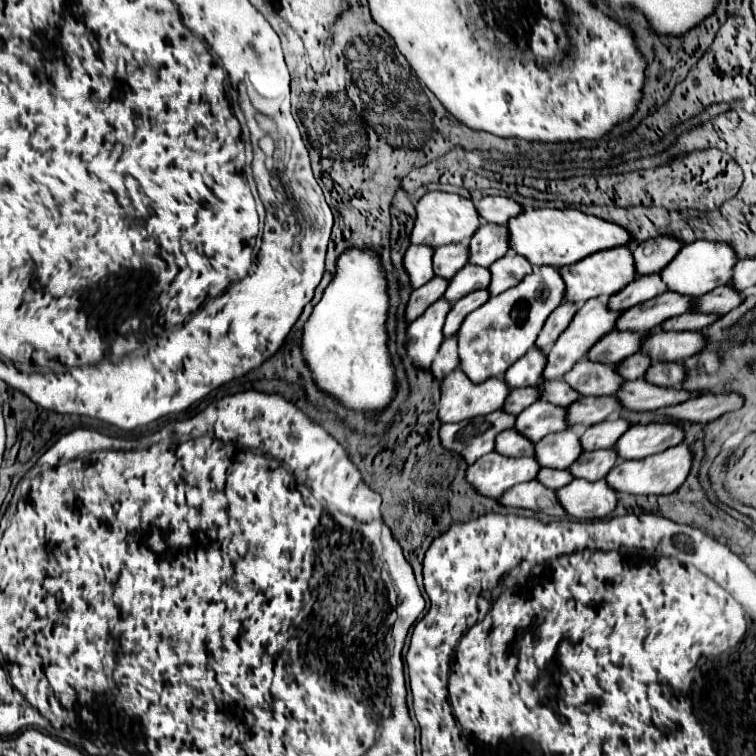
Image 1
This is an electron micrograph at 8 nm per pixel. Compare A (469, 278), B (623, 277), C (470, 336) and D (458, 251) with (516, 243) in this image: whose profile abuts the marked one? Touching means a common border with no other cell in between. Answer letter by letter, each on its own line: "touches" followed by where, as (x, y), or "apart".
A: apart
B: touches (592, 254)
C: touches (546, 265)
D: apart

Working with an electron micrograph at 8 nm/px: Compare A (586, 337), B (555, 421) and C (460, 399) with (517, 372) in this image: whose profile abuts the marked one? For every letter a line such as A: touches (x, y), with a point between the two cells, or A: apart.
A: touches (543, 367)
B: apart
C: touches (506, 383)

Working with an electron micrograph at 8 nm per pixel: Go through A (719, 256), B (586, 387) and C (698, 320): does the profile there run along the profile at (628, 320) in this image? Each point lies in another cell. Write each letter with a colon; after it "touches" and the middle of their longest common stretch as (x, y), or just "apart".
A: touches (679, 293)
B: apart
C: touches (674, 316)

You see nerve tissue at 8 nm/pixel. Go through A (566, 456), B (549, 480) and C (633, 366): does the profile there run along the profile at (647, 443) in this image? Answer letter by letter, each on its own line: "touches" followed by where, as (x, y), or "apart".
A: apart
B: apart
C: apart

